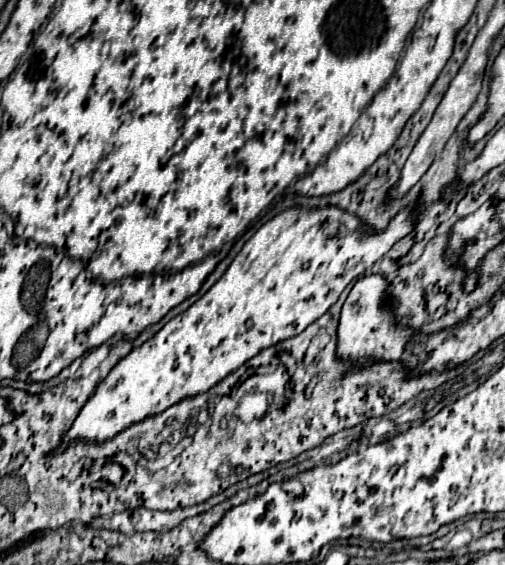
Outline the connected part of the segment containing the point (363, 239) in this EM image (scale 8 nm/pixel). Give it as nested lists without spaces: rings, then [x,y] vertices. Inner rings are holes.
[[[414,206],[406,208],[404,212],[400,212],[400,214],[392,220],[392,224],[388,226],[388,230],[382,232],[382,234],[366,234],[366,232],[362,230],[362,226],[360,226],[360,220],[358,220],[356,216],[352,216],[352,214],[344,212],[344,210],[340,210],[340,208],[322,208],[322,210],[290,208],[290,210],[284,210],[282,214],[278,214],[276,218],[272,218],[270,222],[266,222],[266,224],[244,244],[242,252],[234,258],[234,262],[230,264],[230,268],[226,270],[226,274],[224,274],[198,302],[194,302],[186,312],[178,314],[178,316],[172,318],[168,324],[164,324],[162,330],[160,330],[158,334],[154,334],[154,336],[152,336],[150,340],[146,340],[142,346],[134,348],[128,356],[124,356],[124,358],[112,368],[112,372],[96,386],[96,392],[86,400],[84,408],[80,408],[80,412],[78,412],[78,416],[76,416],[72,428],[68,428],[68,432],[64,434],[64,440],[60,442],[60,446],[56,446],[50,454],[62,454],[62,452],[66,452],[66,448],[68,448],[72,442],[76,442],[76,440],[78,440],[78,442],[94,442],[94,444],[108,442],[108,440],[112,440],[114,436],[118,436],[120,432],[124,432],[124,428],[130,428],[132,424],[138,424],[140,420],[146,420],[148,416],[156,416],[156,414],[164,412],[166,408],[170,408],[172,404],[178,404],[180,400],[186,400],[186,398],[192,398],[192,396],[198,396],[198,394],[208,392],[212,386],[216,386],[220,380],[224,380],[230,372],[238,370],[246,360],[254,358],[260,350],[266,350],[266,348],[276,346],[278,342],[282,342],[282,340],[286,340],[286,338],[292,338],[292,336],[300,334],[306,326],[310,326],[312,322],[316,322],[316,320],[338,300],[338,296],[342,294],[342,290],[344,290],[356,276],[360,276],[360,274],[364,274],[366,270],[370,270],[370,268],[374,266],[374,262],[380,260],[380,258],[392,248],[394,242],[398,242],[400,238],[404,238],[408,232],[412,232],[412,228],[414,228],[414,218],[410,216],[410,210],[412,210],[412,208],[414,208]]]

